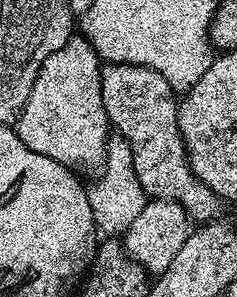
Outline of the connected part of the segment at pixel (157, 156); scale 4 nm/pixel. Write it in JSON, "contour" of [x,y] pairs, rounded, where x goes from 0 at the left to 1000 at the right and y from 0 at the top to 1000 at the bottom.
{"contour":[[[464,212],[430,222],[422,279],[464,431],[540,475],[574,589],[624,667],[743,677],[785,697],[827,747],[886,747],[932,670],[806,572],[755,424],[755,340],[722,283],[608,219]]]}

